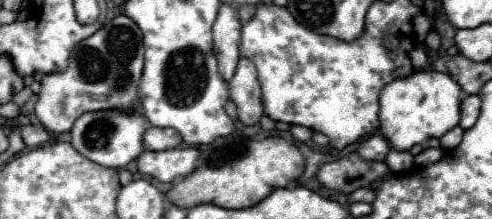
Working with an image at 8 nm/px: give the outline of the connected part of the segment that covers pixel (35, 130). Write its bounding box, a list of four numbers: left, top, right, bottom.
[21,124,53,148]

